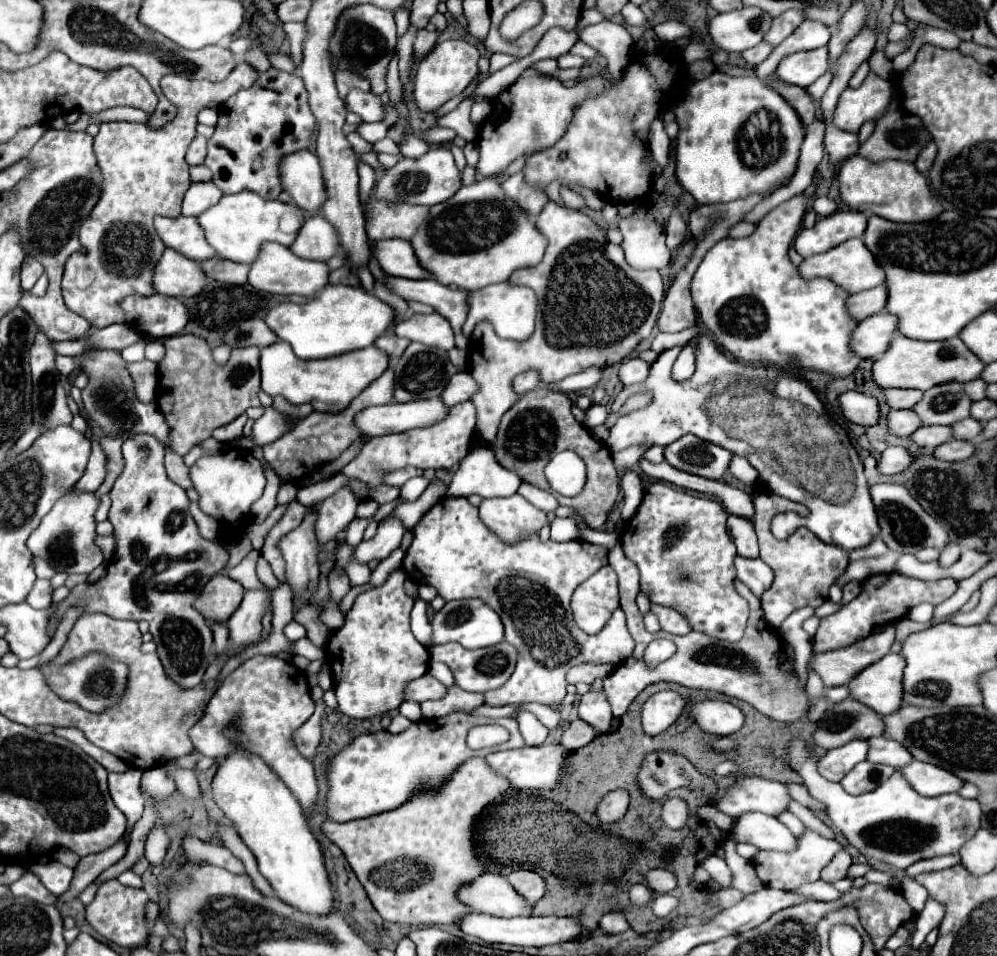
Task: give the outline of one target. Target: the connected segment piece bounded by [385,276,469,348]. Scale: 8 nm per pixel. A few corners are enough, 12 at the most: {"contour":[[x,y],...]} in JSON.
{"contour":[[431,278],[385,282],[407,302],[433,306],[451,322],[457,348],[467,346],[461,326],[469,312],[467,290]]}

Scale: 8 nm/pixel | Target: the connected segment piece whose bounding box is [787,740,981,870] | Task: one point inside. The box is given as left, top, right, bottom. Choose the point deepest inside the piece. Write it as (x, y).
(893, 824)

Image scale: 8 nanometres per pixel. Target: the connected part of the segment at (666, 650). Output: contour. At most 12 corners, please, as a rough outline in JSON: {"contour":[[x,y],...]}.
{"contour":[[667,638],[653,640],[645,650],[647,666],[671,658],[677,650]]}

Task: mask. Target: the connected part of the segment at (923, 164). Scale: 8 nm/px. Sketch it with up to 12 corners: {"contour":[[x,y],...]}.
{"contour":[[933,142],[921,150],[915,160],[919,172],[929,172],[937,146]]}

